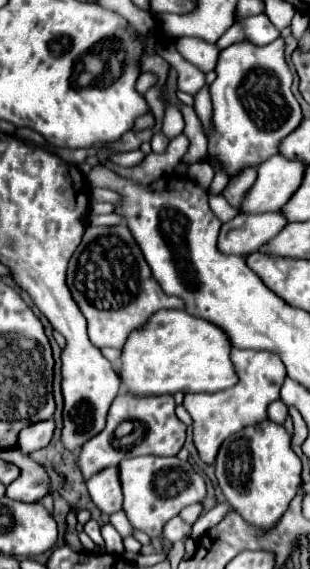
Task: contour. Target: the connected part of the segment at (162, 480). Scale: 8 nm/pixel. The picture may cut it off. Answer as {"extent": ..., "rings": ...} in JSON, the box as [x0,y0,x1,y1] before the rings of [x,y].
{"extent":[117,457,207,539],"rings":[[[131,457],[117,465],[119,483],[123,491],[123,511],[131,525],[145,531],[151,539],[159,537],[165,523],[179,515],[179,511],[191,503],[201,503],[207,489],[201,475],[193,471],[187,461],[177,457]]]}

